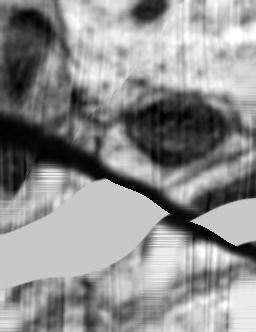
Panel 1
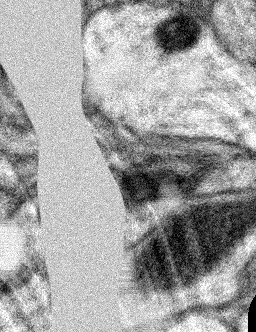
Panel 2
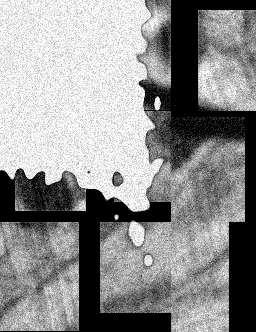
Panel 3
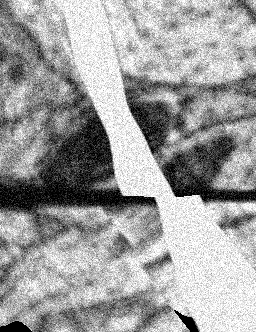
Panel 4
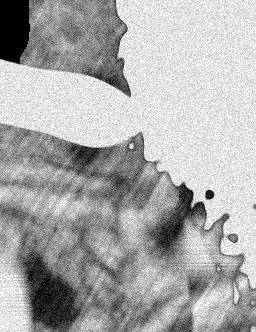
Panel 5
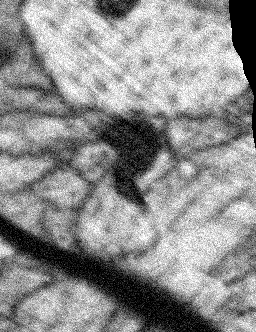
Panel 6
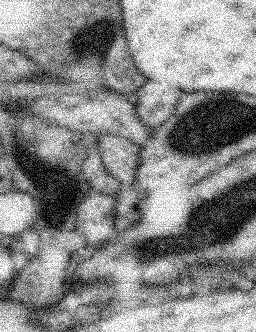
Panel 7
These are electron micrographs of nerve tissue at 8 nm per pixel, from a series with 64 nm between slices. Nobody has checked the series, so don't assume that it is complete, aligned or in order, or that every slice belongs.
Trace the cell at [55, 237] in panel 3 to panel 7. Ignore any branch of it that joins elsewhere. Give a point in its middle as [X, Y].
[97, 218]

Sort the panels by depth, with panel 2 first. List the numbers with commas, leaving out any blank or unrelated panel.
2, 4, 3, 6, 5, 1, 7

